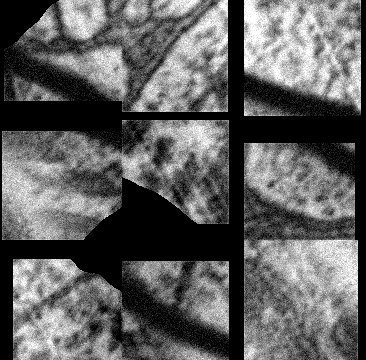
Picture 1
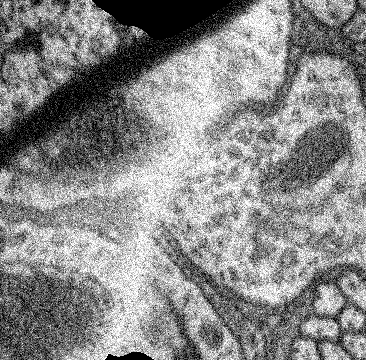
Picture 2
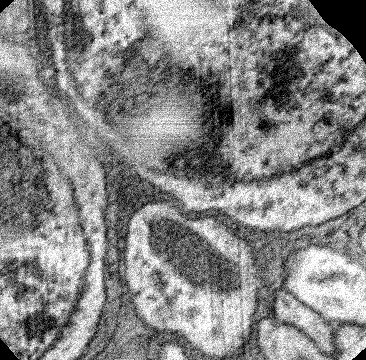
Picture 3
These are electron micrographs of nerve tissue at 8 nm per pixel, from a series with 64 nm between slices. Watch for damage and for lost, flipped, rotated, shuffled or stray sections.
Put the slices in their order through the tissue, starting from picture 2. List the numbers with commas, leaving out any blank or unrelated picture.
2, 1, 3

